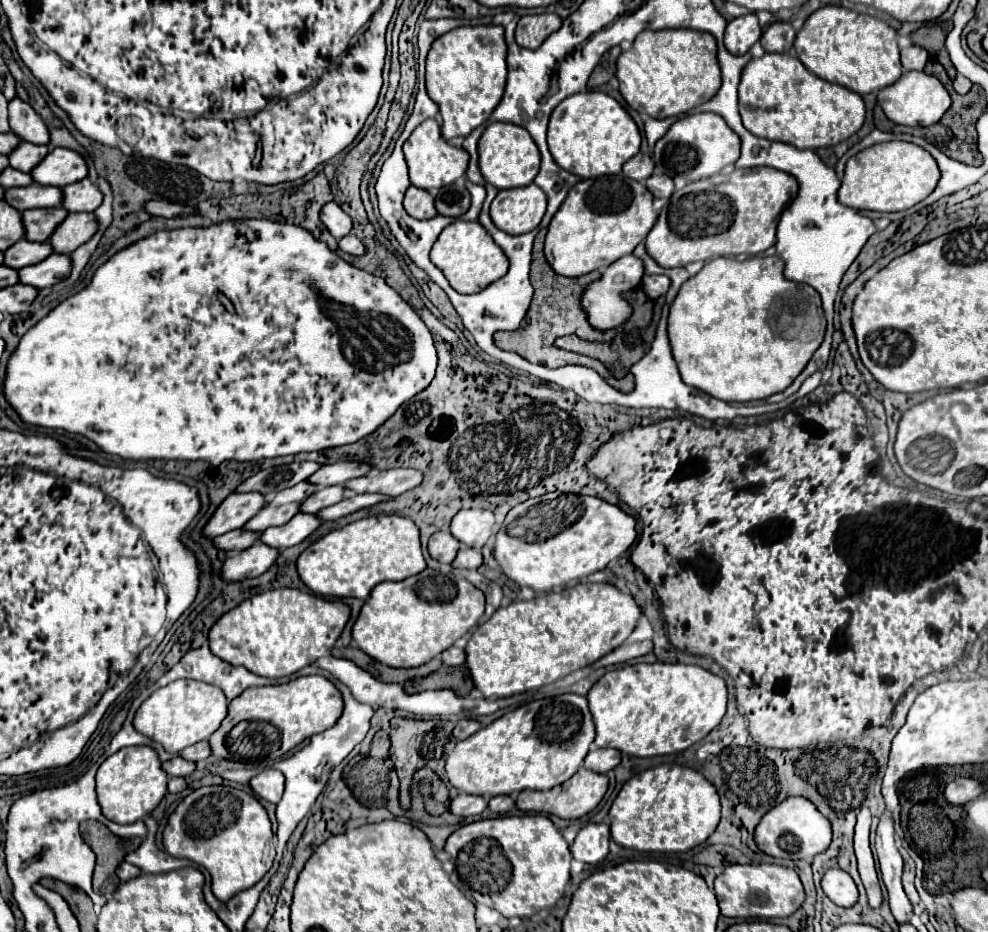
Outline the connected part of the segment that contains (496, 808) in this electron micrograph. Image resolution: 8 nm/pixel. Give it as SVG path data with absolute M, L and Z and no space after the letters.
M493 796L489 800L489 810L495 814L507 814L513 806L515 806L515 802L511 796Z

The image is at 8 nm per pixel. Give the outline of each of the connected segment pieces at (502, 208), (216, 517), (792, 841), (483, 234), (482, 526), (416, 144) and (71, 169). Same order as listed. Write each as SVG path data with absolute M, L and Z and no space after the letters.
M535 186L499 190L491 202L491 220L499 230L509 234L525 234L539 226L547 208L545 192Z
M253 492L229 494L221 502L221 506L215 510L215 514L209 518L209 522L205 524L203 536L215 538L215 536L221 536L225 532L245 526L245 522L251 520L261 510L263 504L265 504L265 500L261 494L253 494Z
M795 796L783 800L779 806L771 808L759 826L755 828L755 842L759 850L775 858L789 858L789 860L811 860L815 854L825 852L831 842L831 824L829 820L819 814L813 802Z
M455 220L439 234L437 242L431 248L431 262L445 274L449 284L461 294L481 292L491 282L503 278L509 266L507 256L493 242L487 230L479 222L463 222L463 220Z
M459 510L451 522L451 534L459 542L481 550L493 534L493 524L495 516L491 510Z
M425 120L419 124L413 134L403 144L403 154L409 166L409 180L417 188L425 188L433 197L436 197L443 186L453 184L457 178L461 178L467 170L469 154L463 148L455 148L449 142L443 140L439 124L435 120Z
M53 148L43 162L39 162L31 178L41 186L57 186L63 188L67 184L79 182L87 176L87 164L81 154L67 148Z

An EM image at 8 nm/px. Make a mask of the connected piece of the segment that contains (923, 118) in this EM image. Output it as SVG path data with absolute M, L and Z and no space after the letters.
M905 72L895 84L877 94L877 102L889 120L905 126L931 126L939 122L945 110L951 106L949 92L943 88L943 84L925 72Z

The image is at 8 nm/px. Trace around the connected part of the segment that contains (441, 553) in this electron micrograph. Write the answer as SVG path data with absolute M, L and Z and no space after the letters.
M437 532L429 538L429 556L441 564L451 564L459 550L459 542L449 532Z

